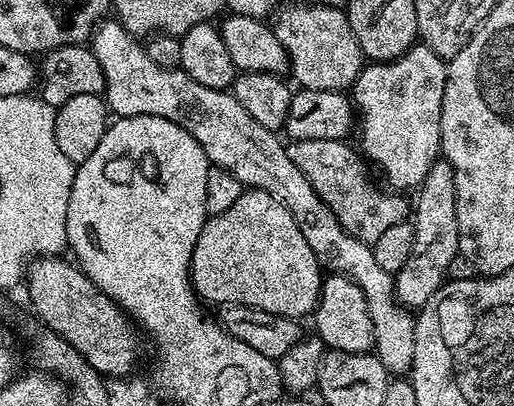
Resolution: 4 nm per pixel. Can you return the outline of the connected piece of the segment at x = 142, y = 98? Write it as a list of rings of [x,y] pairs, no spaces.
[[[103,18],[102,22],[94,28],[92,50],[96,61],[100,61],[100,69],[104,69],[104,81],[106,82],[104,98],[107,108],[115,116],[151,115],[152,117],[164,117],[164,121],[172,121],[172,125],[180,125],[180,129],[184,129],[198,142],[200,149],[204,149],[208,161],[215,168],[236,177],[236,181],[240,181],[243,188],[268,193],[276,197],[276,201],[285,205],[288,213],[292,213],[292,217],[300,225],[308,245],[312,245],[312,253],[316,253],[323,268],[329,269],[336,275],[347,275],[360,287],[364,301],[368,301],[368,313],[372,313],[373,354],[377,355],[378,360],[382,362],[384,369],[391,376],[405,376],[409,372],[416,353],[415,316],[398,302],[394,294],[393,276],[386,270],[380,269],[380,264],[376,262],[374,256],[373,246],[352,237],[344,230],[338,218],[332,213],[332,209],[328,209],[328,205],[318,196],[316,189],[312,189],[312,183],[308,181],[308,177],[304,177],[304,173],[296,169],[296,161],[288,157],[287,144],[275,132],[264,129],[260,121],[248,117],[248,109],[244,109],[244,105],[240,105],[240,101],[236,101],[236,97],[229,90],[205,88],[204,85],[200,85],[199,81],[194,81],[186,71],[154,64],[146,56],[145,46],[135,36],[127,33],[117,18]]]

